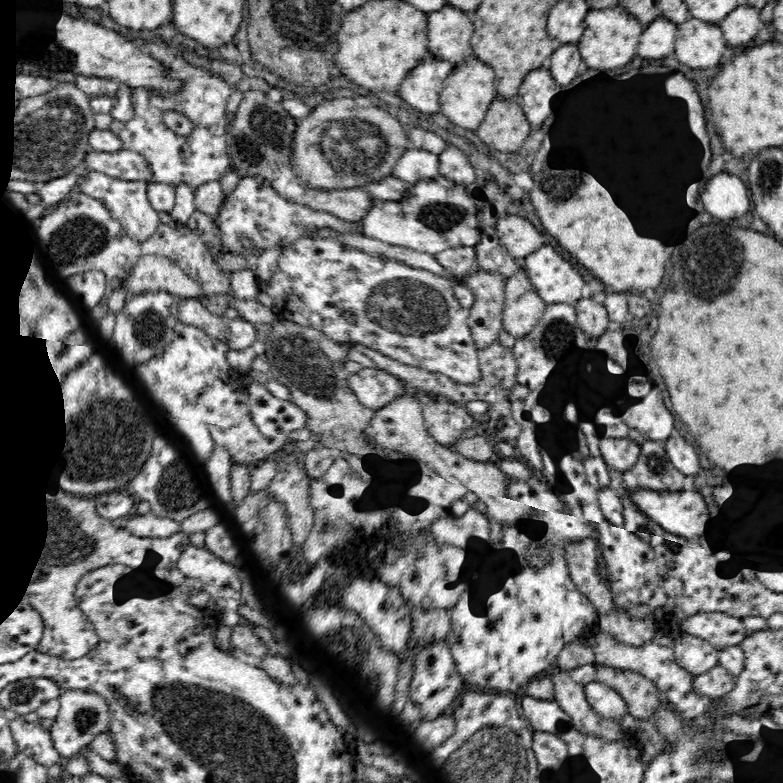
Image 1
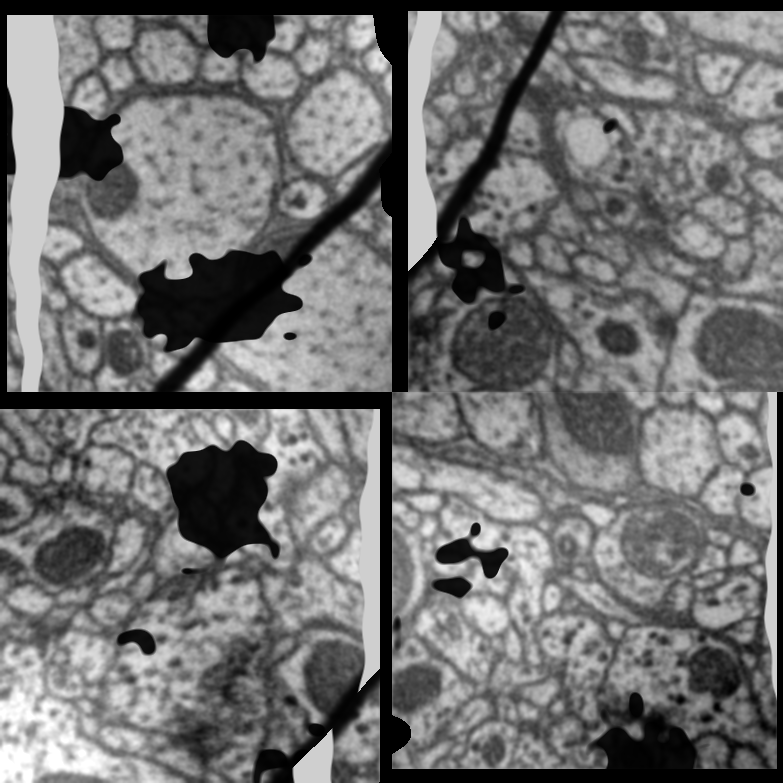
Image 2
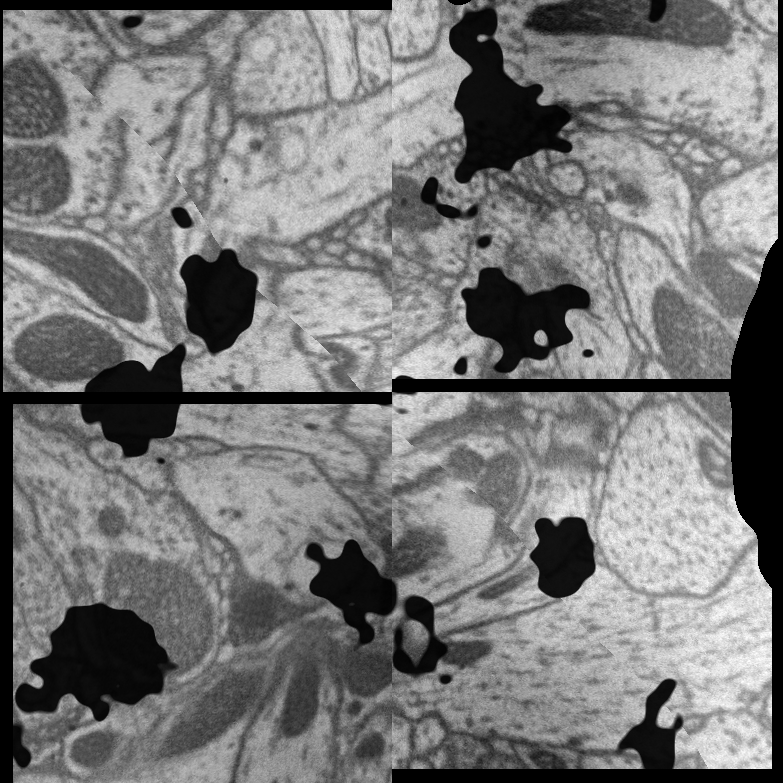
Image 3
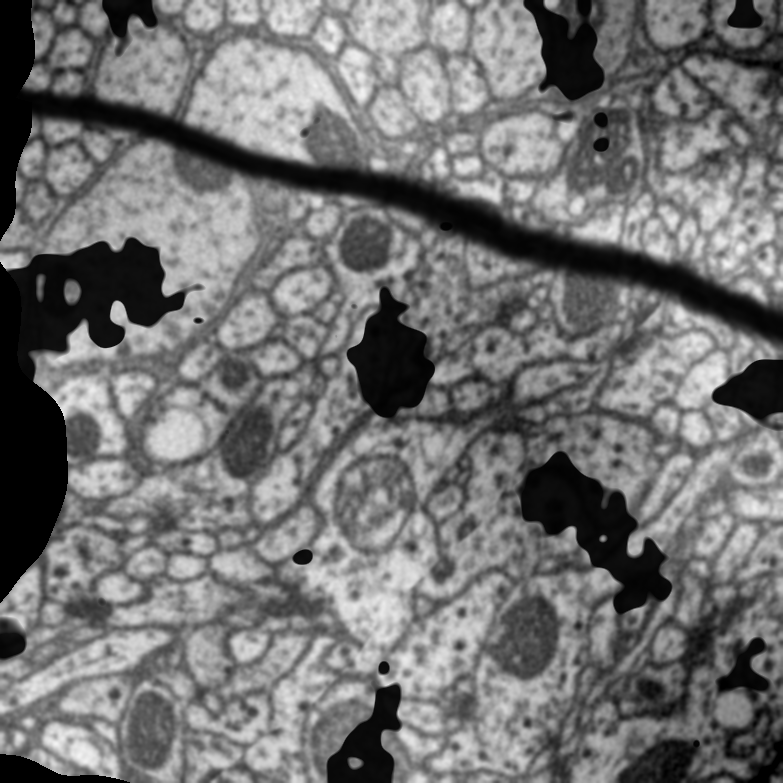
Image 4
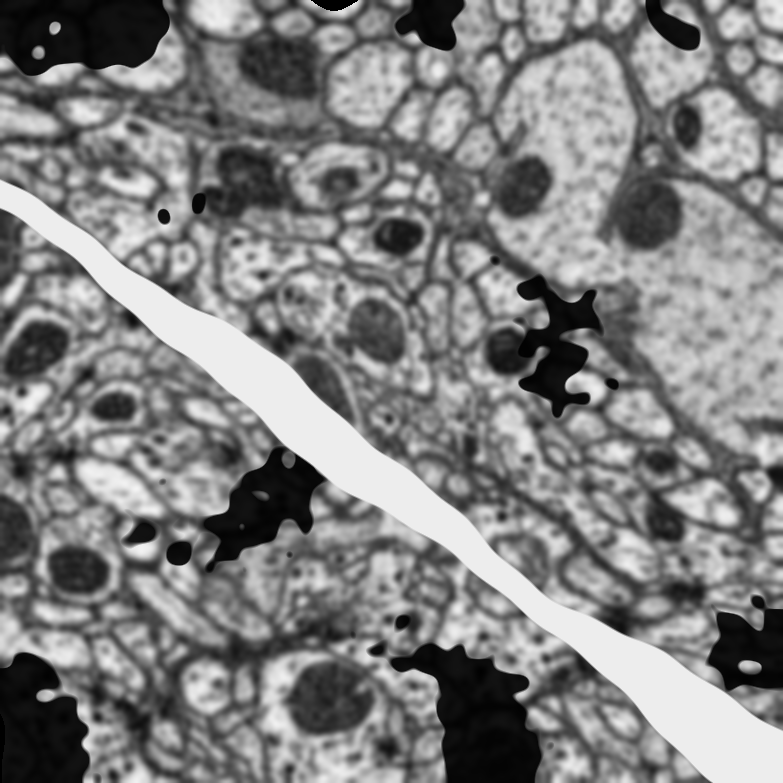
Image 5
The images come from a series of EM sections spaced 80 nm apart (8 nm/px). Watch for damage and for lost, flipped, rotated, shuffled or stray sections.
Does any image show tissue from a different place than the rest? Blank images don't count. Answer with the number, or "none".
3

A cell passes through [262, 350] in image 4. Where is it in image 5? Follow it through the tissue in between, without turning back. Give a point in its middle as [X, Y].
[619, 452]

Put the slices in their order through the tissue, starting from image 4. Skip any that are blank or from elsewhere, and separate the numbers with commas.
4, 5, 1, 2

